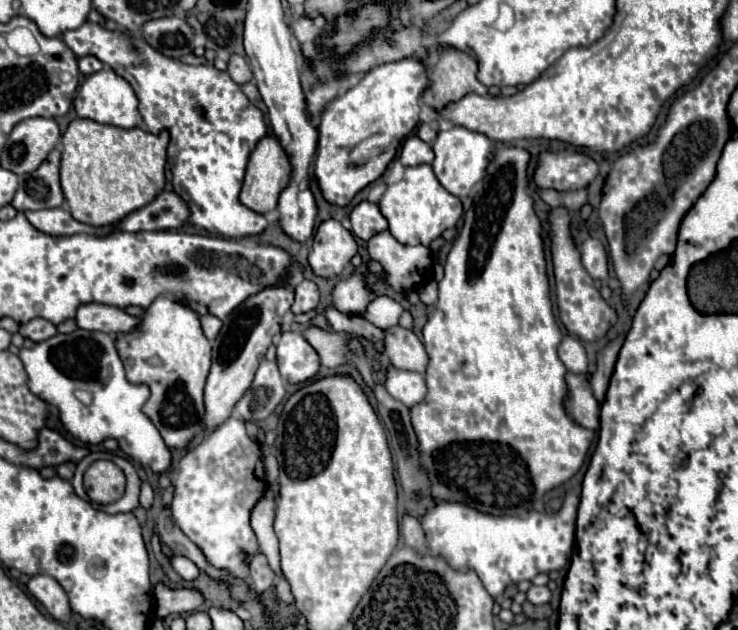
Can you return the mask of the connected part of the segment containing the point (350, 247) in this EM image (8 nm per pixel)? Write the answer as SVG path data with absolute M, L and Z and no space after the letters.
M326 220L314 234L314 246L308 254L308 262L316 276L334 278L358 252L358 244L338 220Z

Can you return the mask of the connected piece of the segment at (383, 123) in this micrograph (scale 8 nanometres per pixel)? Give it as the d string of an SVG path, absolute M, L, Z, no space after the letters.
M404 58L372 68L354 88L326 108L318 126L320 140L314 176L328 202L346 206L356 192L382 176L396 156L396 146L418 126L420 98L428 86L430 78L422 60Z

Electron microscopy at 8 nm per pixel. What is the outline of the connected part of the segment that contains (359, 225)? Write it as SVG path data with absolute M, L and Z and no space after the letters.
M360 202L358 206L354 206L354 210L350 212L350 222L352 232L362 240L370 240L374 234L388 230L386 218L378 210L378 206L370 202Z

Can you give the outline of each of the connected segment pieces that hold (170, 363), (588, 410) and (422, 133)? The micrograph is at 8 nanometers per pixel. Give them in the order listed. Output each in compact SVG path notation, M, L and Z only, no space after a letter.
M160 294L140 316L138 328L116 338L116 350L124 362L128 382L146 384L150 388L150 398L144 404L142 412L152 420L164 444L168 448L184 448L190 442L190 438L202 428L202 418L204 418L202 392L204 392L204 384L212 360L212 346L202 332L200 314L194 312L188 304L182 304L180 298L170 298L166 294Z
M568 372L566 386L568 398L564 402L564 408L570 418L588 430L598 430L598 402L594 402L594 394L590 394L588 378L584 374Z
M432 120L432 122L428 122L428 124L420 124L416 134L418 134L418 138L422 138L424 142L432 144L432 142L434 142L434 138L436 138L436 134L438 134L438 122L436 122L436 120Z

